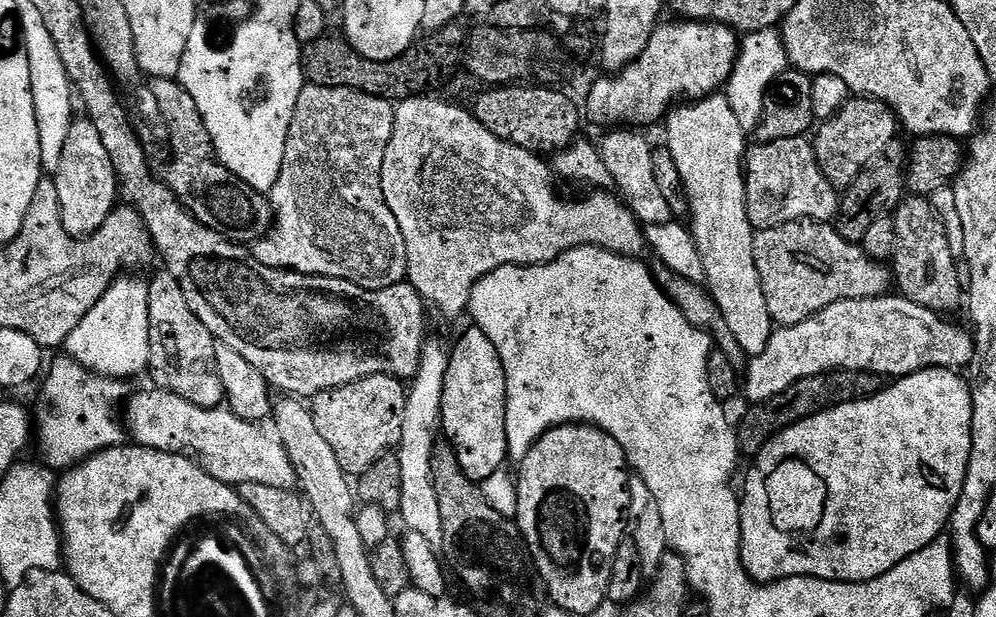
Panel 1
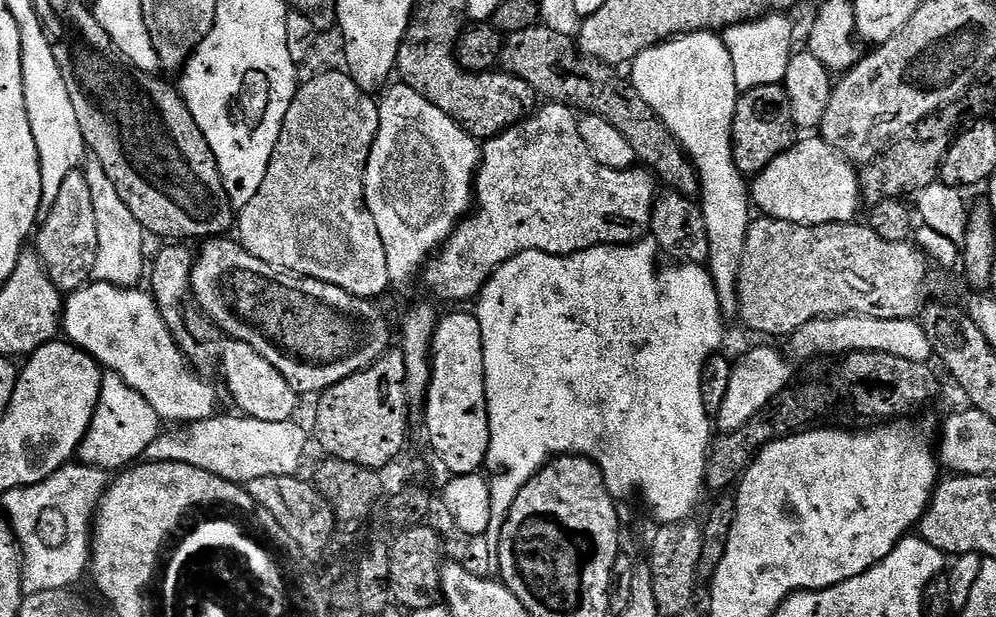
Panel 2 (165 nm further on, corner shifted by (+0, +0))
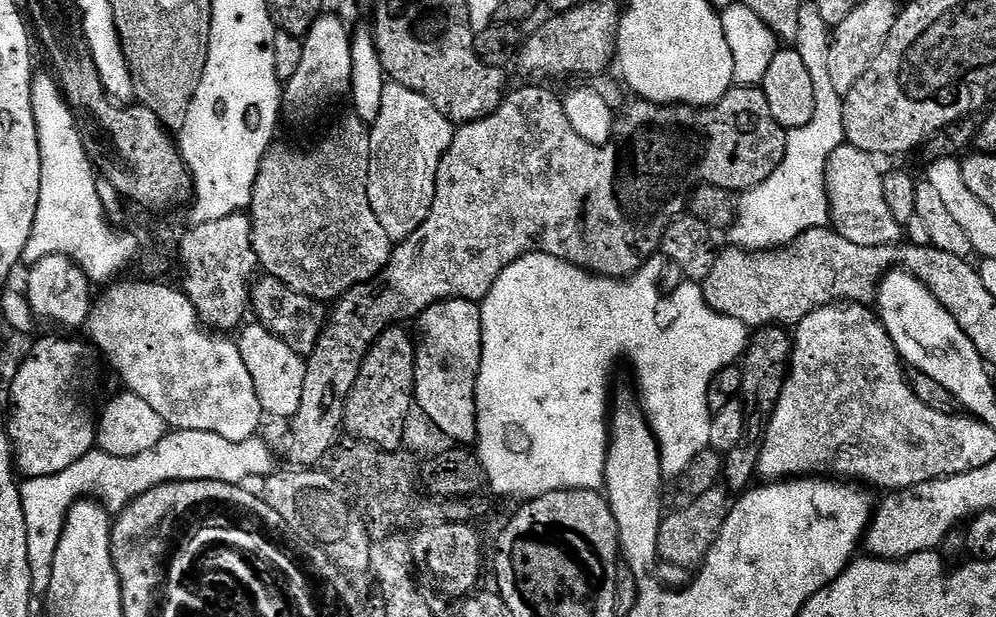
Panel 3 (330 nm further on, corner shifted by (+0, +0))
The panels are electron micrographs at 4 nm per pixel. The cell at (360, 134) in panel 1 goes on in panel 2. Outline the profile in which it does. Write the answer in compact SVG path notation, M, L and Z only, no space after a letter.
M347 71L320 72L305 84L303 81L290 102L290 110L286 110L266 178L262 178L258 194L250 198L246 207L239 209L238 240L244 249L281 272L321 280L358 298L380 298L390 288L392 279L390 270L386 270L386 246L382 246L378 226L374 226L374 218L364 201L364 171L378 134L379 121L379 103L361 90Z

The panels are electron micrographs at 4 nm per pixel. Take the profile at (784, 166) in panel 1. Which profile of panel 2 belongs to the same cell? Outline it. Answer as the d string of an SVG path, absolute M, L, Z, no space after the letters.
M822 138L797 139L770 166L756 173L750 184L750 199L763 215L795 224L851 224L862 209L860 178L851 160Z

